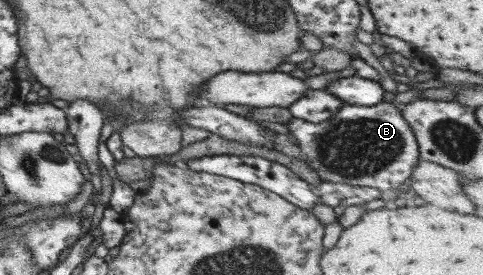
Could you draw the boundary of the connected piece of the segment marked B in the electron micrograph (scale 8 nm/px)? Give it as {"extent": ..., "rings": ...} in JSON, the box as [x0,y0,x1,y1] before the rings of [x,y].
{"extent":[287,102,420,191],"rings":[[[392,102],[374,106],[345,104],[331,119],[310,123],[293,118],[287,125],[299,144],[298,153],[314,169],[321,181],[341,182],[353,186],[375,187],[381,191],[398,188],[417,167],[420,151],[414,132]]]}

